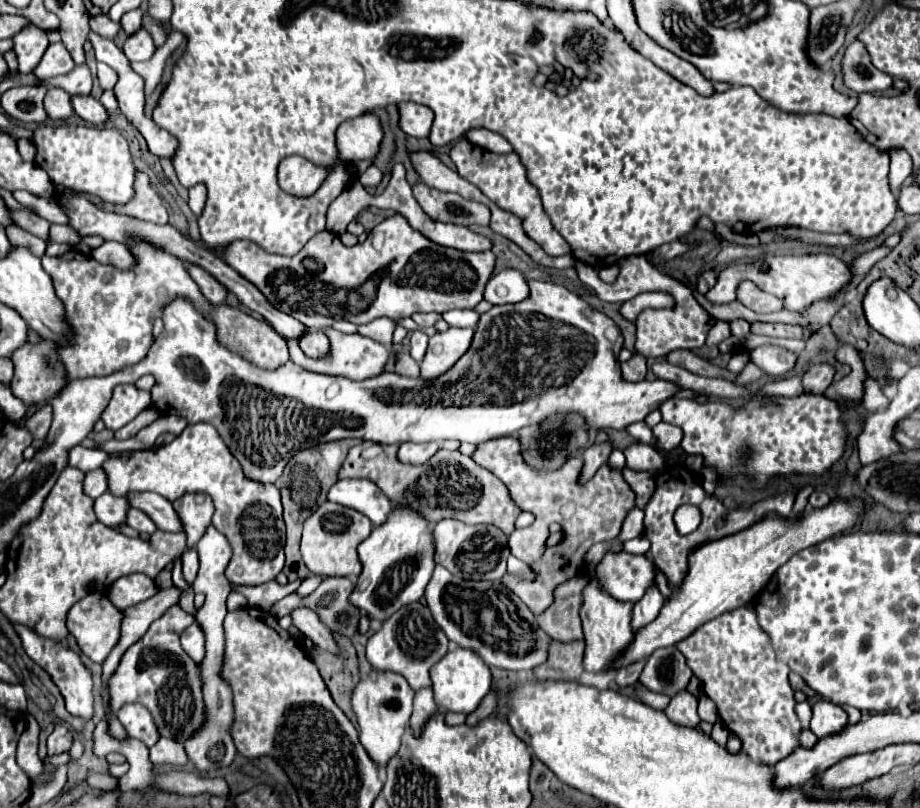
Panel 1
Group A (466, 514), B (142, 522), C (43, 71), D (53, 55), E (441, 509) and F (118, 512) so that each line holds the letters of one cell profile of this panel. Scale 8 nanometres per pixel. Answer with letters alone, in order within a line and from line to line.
A E
B
C D
F

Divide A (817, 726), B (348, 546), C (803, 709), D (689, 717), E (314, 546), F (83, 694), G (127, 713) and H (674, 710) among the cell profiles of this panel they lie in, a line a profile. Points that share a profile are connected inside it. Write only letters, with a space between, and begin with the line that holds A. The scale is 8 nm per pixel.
A
B E
C
D H
F
G

